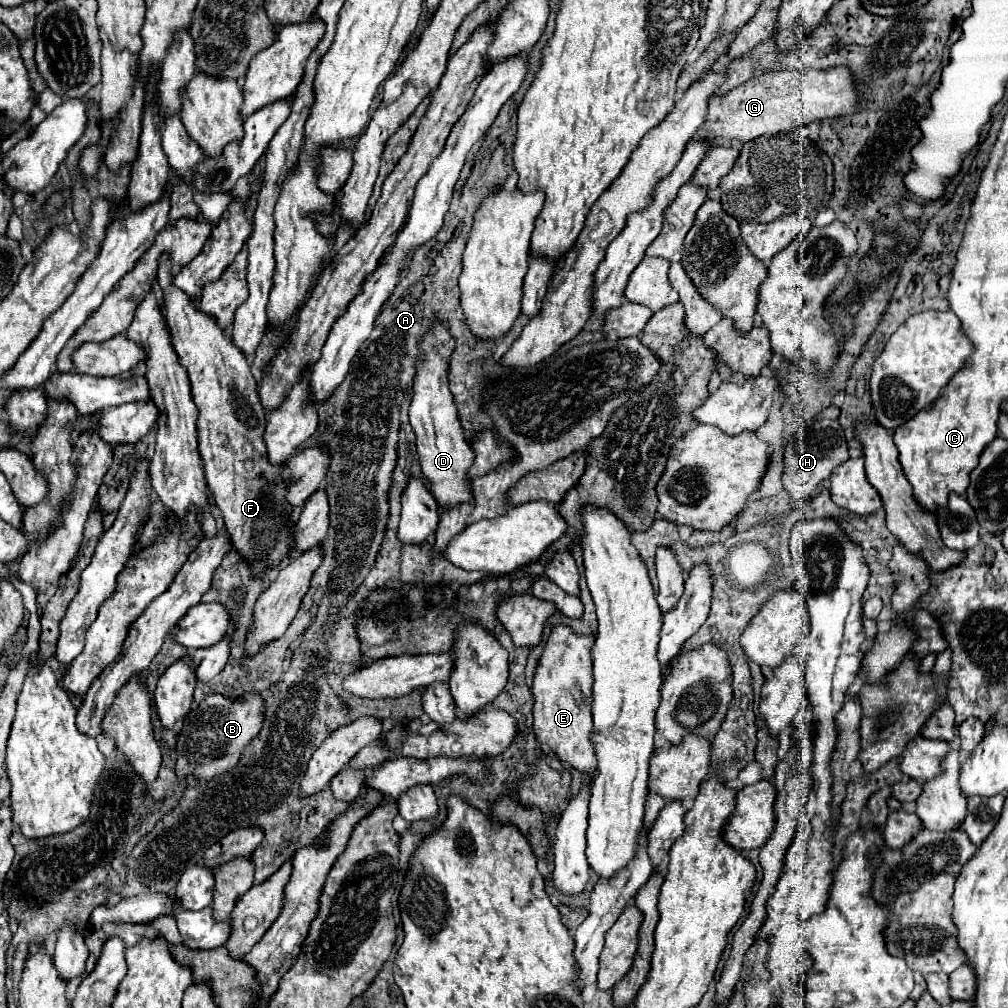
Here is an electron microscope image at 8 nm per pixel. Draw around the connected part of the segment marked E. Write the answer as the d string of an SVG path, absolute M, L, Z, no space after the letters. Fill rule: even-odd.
M566 626L552 630L544 654L540 658L532 694L534 694L534 732L542 752L554 752L566 768L574 768L586 776L596 770L592 750L592 654L594 636L578 636Z

